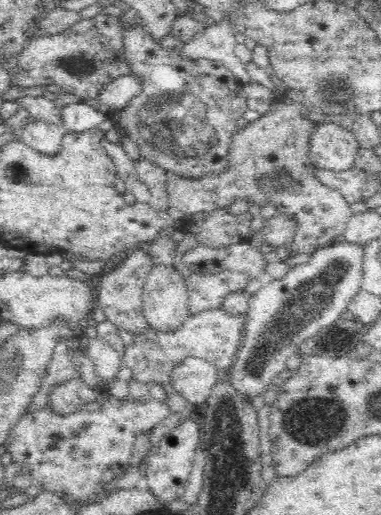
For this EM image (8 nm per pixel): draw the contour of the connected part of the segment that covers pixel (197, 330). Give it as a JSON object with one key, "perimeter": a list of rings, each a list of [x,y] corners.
{"perimeter":[[[219,308],[190,314],[174,330],[155,329],[145,326],[135,330],[129,345],[120,353],[122,367],[131,369],[133,380],[151,384],[169,383],[171,369],[185,357],[205,359],[215,370],[226,370],[235,361],[244,316],[229,317]]]}

